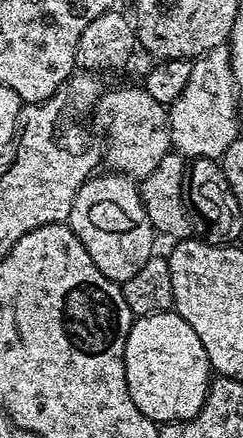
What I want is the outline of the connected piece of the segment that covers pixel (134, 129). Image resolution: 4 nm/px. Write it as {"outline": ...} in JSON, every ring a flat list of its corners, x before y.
{"outline":[[144,87,119,88,102,93,97,101,95,117,101,128,109,137,103,143,103,160,110,164,114,173,128,176,134,181,145,179,159,161,171,151,171,134,169,133,169,113,166,105,155,102]]}

